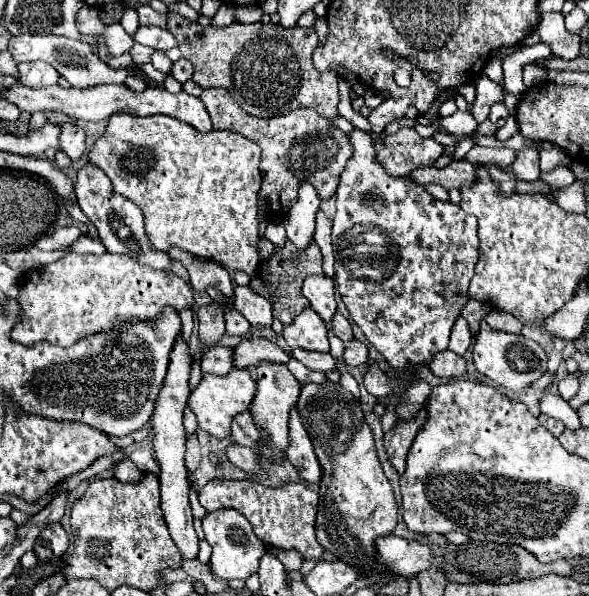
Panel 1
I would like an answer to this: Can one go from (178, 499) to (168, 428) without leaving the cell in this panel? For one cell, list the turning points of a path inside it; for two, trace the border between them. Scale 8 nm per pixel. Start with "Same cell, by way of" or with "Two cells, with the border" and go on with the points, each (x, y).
Same cell, by way of (171, 464)

